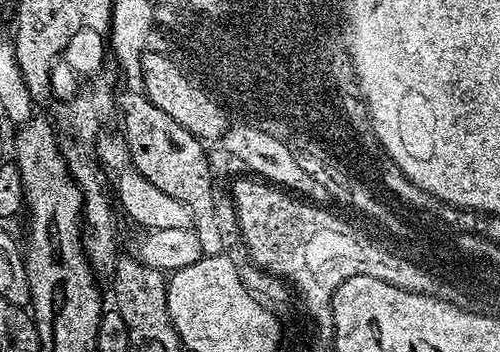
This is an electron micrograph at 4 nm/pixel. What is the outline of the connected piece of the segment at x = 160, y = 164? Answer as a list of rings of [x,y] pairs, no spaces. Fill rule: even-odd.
[[[129,92],[122,98],[122,126],[135,169],[156,188],[188,206],[196,219],[198,238],[207,255],[223,253],[222,230],[218,227],[218,210],[214,207],[214,182],[208,150],[188,128],[180,128],[168,112],[160,112],[142,92]]]

